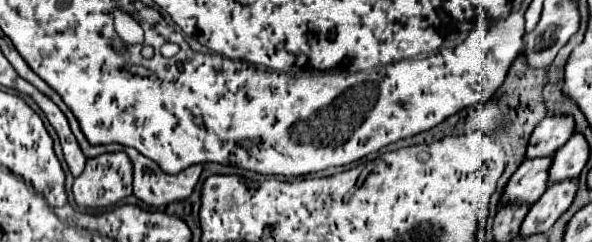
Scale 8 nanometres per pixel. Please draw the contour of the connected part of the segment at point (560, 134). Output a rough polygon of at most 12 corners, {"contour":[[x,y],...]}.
{"contour":[[549,113],[533,131],[527,157],[547,157],[575,133],[573,117]]}

